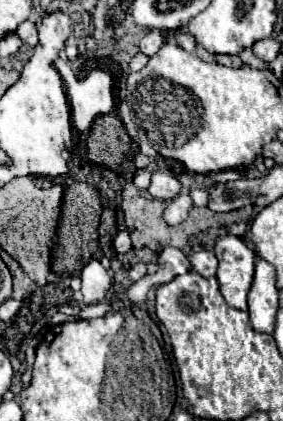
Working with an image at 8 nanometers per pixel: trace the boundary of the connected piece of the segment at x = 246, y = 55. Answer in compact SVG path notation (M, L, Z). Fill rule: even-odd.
M243 49L243 51L239 53L239 57L241 57L243 63L249 63L249 65L253 65L253 67L257 67L257 69L265 69L265 67L267 67L267 63L261 61L259 57L255 57L251 49Z

